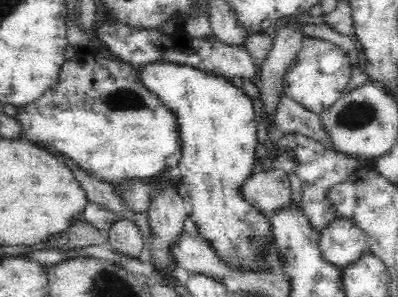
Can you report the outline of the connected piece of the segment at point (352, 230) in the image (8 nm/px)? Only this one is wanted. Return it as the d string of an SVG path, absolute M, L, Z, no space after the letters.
M335 216L319 232L323 257L340 268L355 263L369 251L365 232L351 218Z

